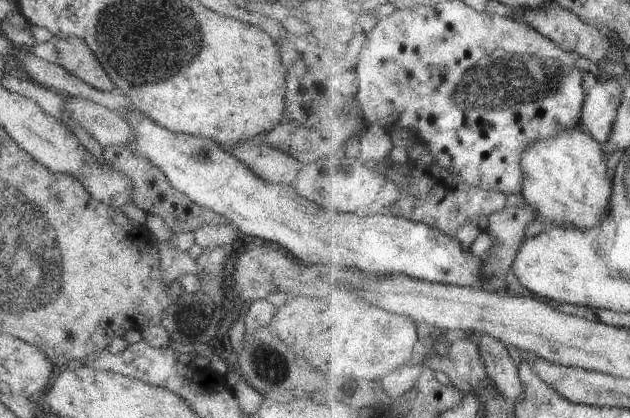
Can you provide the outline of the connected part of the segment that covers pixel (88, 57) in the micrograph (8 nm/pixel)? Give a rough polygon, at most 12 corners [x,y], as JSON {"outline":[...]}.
{"outline":[[78,37],[53,39],[57,64],[83,83],[110,92],[115,85]]}

